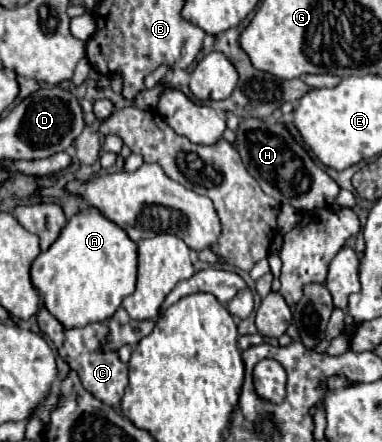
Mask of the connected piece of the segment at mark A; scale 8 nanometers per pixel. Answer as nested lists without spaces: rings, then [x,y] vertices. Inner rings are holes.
[[[89,208],[75,214],[61,230],[59,238],[51,244],[51,248],[47,252],[41,252],[31,266],[31,282],[33,288],[39,292],[43,306],[67,330],[109,320],[121,306],[123,298],[135,292],[135,278],[137,278],[137,244],[129,240],[129,236],[117,224],[103,218],[99,210]]]

